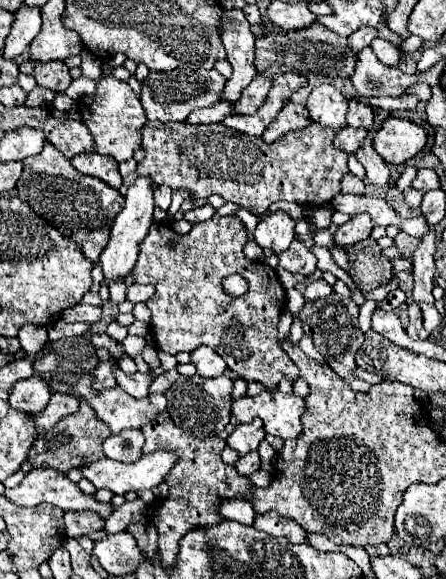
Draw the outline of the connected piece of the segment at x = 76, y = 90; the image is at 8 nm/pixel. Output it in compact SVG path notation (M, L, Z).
M89 77L73 79L73 83L69 85L69 89L67 89L67 91L63 91L63 93L65 93L65 95L69 95L69 97L73 97L75 101L79 101L81 97L95 93L95 81L93 81L93 79L89 79Z

